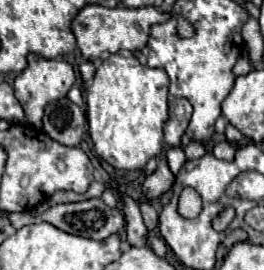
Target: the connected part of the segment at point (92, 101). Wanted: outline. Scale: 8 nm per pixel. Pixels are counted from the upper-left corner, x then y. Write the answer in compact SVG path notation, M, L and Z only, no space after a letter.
M108 54L98 66L92 80L92 86L86 94L86 118L88 118L88 134L94 142L94 150L102 156L110 166L118 170L140 170L146 162L162 152L162 126L168 120L168 86L170 78L160 68L142 66L134 56Z

